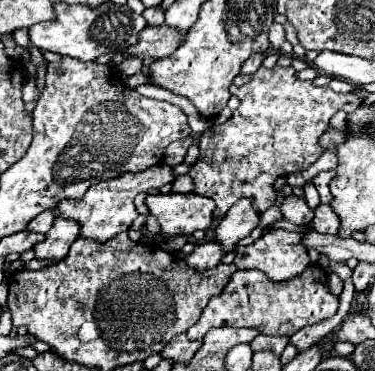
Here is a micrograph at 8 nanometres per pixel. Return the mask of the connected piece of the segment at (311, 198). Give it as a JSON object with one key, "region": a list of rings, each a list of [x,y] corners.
{"region":[[[308,182],[303,186],[303,190],[308,206],[314,211],[316,207],[321,203],[316,188],[312,182]]]}

